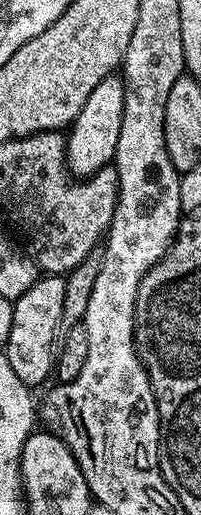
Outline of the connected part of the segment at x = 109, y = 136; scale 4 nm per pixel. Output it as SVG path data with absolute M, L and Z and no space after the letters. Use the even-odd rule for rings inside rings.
M112 75L101 79L101 83L93 87L89 99L85 99L85 107L81 107L77 119L71 122L65 133L67 167L71 170L72 178L89 178L114 162L117 138L121 136L121 115L124 111L125 87L122 76Z

